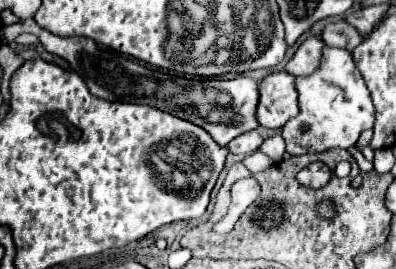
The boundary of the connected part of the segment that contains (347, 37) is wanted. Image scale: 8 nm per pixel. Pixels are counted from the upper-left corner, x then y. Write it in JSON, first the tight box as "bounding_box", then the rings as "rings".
{"bounding_box":[321,21,365,51],"rings":[[[335,21],[335,23],[329,23],[321,35],[321,39],[325,41],[325,45],[329,47],[341,47],[341,49],[347,49],[347,51],[353,51],[363,39],[365,35],[359,33],[357,29],[353,29],[347,21]]]}

